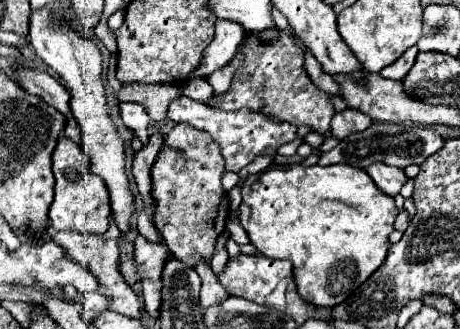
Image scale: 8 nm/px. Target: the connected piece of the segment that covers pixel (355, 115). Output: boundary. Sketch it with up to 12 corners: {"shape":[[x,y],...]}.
{"shape":[[345,108],[331,122],[331,134],[345,138],[365,130],[371,118]]}

